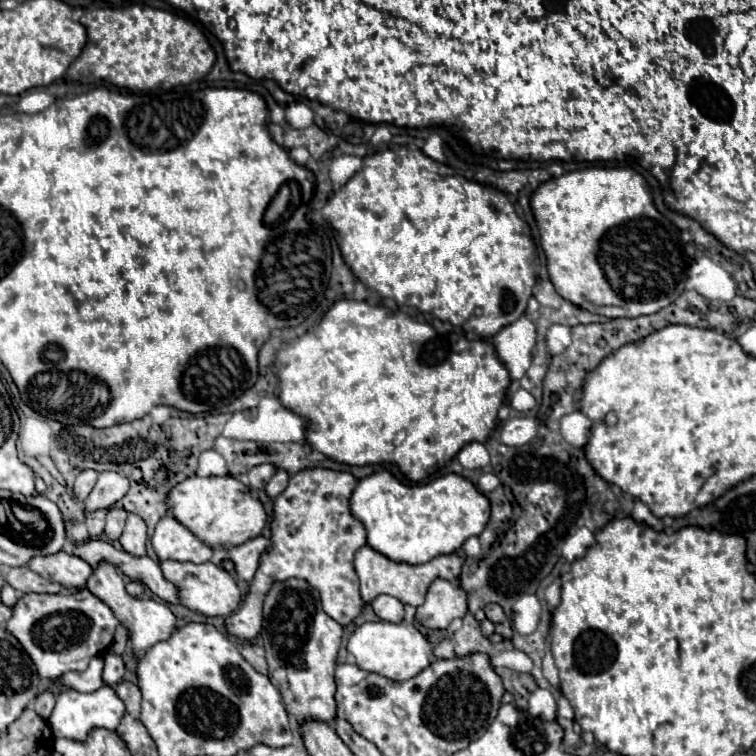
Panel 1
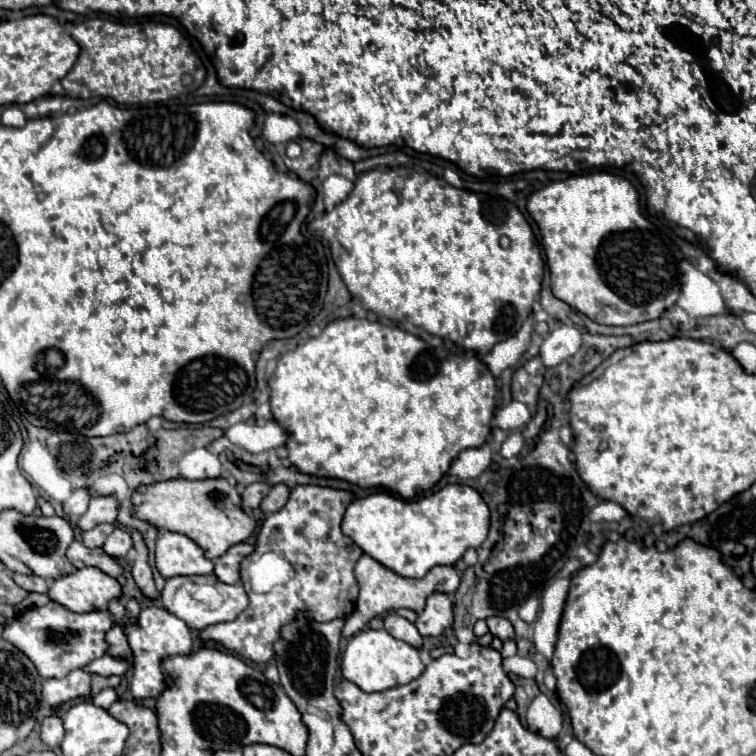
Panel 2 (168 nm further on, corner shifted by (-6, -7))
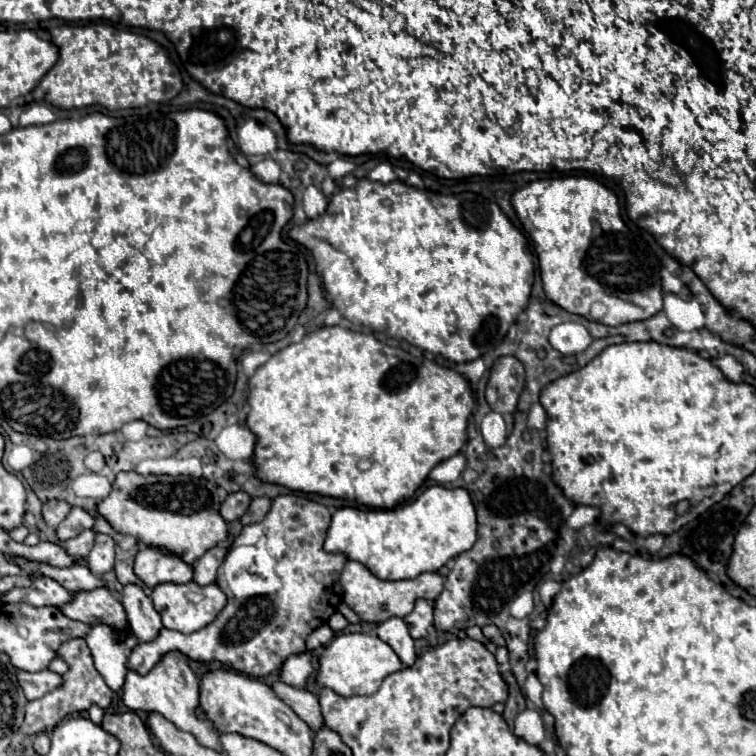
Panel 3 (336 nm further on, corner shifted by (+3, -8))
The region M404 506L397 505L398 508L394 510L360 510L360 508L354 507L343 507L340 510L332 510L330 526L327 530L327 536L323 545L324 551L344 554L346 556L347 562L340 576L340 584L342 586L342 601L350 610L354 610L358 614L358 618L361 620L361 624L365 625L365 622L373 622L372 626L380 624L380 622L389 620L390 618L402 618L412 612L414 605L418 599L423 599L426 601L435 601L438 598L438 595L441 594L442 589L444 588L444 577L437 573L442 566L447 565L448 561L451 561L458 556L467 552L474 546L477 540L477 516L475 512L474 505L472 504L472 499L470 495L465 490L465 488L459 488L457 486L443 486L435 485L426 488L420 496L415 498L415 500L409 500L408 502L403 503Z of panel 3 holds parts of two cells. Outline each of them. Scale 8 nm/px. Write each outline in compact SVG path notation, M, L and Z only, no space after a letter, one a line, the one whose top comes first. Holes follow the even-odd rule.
M435 485L426 488L415 500L397 505L394 510L360 510L360 508L343 507L332 510L330 526L323 545L324 551L344 554L347 561L360 562L374 574L385 581L409 580L417 578L423 572L437 572L458 556L467 552L477 540L477 516L472 499L465 490L457 486Z
M350 560L346 562L340 576L340 584L342 586L341 602L344 602L350 610L354 610L358 614L362 625L365 625L365 622L373 622L372 626L376 626L390 618L398 617L404 619L406 615L412 612L418 599L435 601L444 588L444 579L437 572L423 572L417 578L409 580L380 580L374 574L371 574L366 566L360 564L360 562Z

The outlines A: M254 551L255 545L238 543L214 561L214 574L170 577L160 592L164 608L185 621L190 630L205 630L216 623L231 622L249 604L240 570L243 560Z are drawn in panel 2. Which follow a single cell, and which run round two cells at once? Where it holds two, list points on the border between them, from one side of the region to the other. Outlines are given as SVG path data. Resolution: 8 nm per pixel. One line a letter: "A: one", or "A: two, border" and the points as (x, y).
A: two, border (214, 573), (222, 582), (241, 584)

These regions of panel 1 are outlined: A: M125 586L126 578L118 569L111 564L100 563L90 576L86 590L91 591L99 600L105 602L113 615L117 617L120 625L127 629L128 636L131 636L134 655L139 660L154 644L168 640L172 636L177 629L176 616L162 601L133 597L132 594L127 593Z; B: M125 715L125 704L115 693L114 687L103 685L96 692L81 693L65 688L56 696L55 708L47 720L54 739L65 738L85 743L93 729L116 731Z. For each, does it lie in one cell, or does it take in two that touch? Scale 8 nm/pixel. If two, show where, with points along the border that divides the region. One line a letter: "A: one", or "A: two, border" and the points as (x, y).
A: one
B: one

